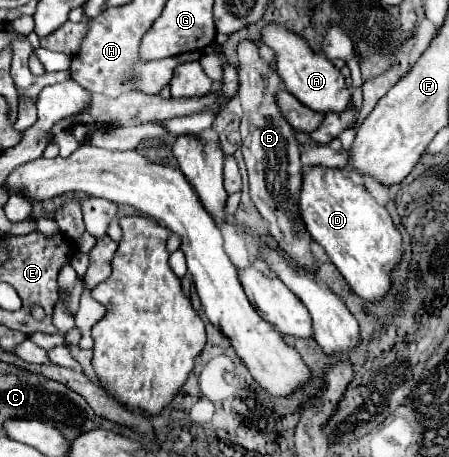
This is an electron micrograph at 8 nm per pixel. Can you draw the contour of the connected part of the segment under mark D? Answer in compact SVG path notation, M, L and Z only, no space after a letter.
M313 166L303 174L303 186L301 186L301 200L299 200L301 216L305 226L309 228L309 234L317 244L323 246L327 252L329 260L337 266L337 270L343 274L351 290L363 298L365 302L381 302L383 296L391 290L393 286L393 270L403 258L403 248L401 248L401 234L393 226L389 212L379 206L369 190L363 186L355 186L341 170L323 170L321 166Z

